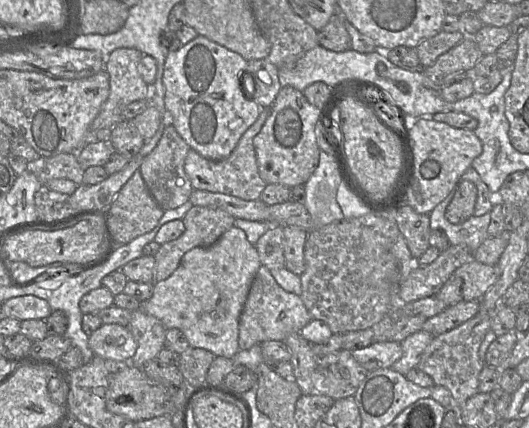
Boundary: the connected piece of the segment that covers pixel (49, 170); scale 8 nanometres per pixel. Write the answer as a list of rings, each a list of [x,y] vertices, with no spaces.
[[[76,153],[41,156],[35,161],[28,162],[27,170],[34,173],[42,184],[57,178],[69,179],[78,185],[84,183],[85,169],[79,163]]]

